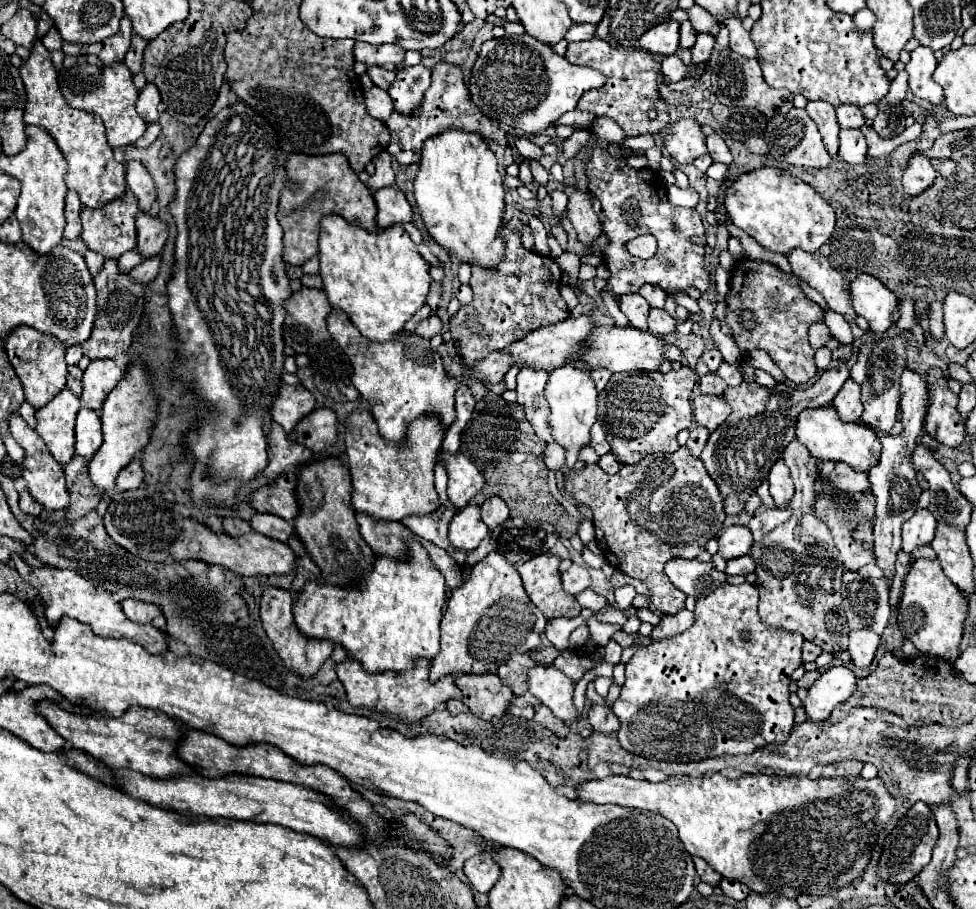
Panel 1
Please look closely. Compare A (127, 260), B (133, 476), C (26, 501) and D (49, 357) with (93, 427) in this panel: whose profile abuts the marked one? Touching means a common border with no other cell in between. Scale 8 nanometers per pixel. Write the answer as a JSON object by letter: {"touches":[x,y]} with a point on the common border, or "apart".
{"A":"apart","B":"apart","C":"apart","D":"apart"}

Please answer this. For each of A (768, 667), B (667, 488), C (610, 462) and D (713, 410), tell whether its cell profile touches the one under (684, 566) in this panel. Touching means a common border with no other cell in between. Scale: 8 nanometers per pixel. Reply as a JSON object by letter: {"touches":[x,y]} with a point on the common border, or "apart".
{"A":{"touches":[712,591]},"B":{"touches":[669,578]},"C":"apart","D":"apart"}

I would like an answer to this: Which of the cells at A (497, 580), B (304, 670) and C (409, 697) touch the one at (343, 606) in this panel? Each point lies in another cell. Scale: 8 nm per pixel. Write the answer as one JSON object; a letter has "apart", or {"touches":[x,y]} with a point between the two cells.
{"A":{"touches":[439,627]},"B":{"touches":[302,633]},"C":{"touches":[386,670]}}

